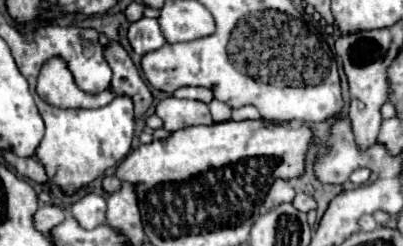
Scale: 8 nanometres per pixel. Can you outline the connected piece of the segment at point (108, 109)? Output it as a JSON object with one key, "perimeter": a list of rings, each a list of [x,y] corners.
{"perimeter":[[[35,95],[37,109],[45,121],[45,137],[37,147],[37,159],[45,165],[49,181],[65,193],[91,183],[115,167],[131,151],[135,117],[133,103],[109,103],[101,109],[57,109]]]}

